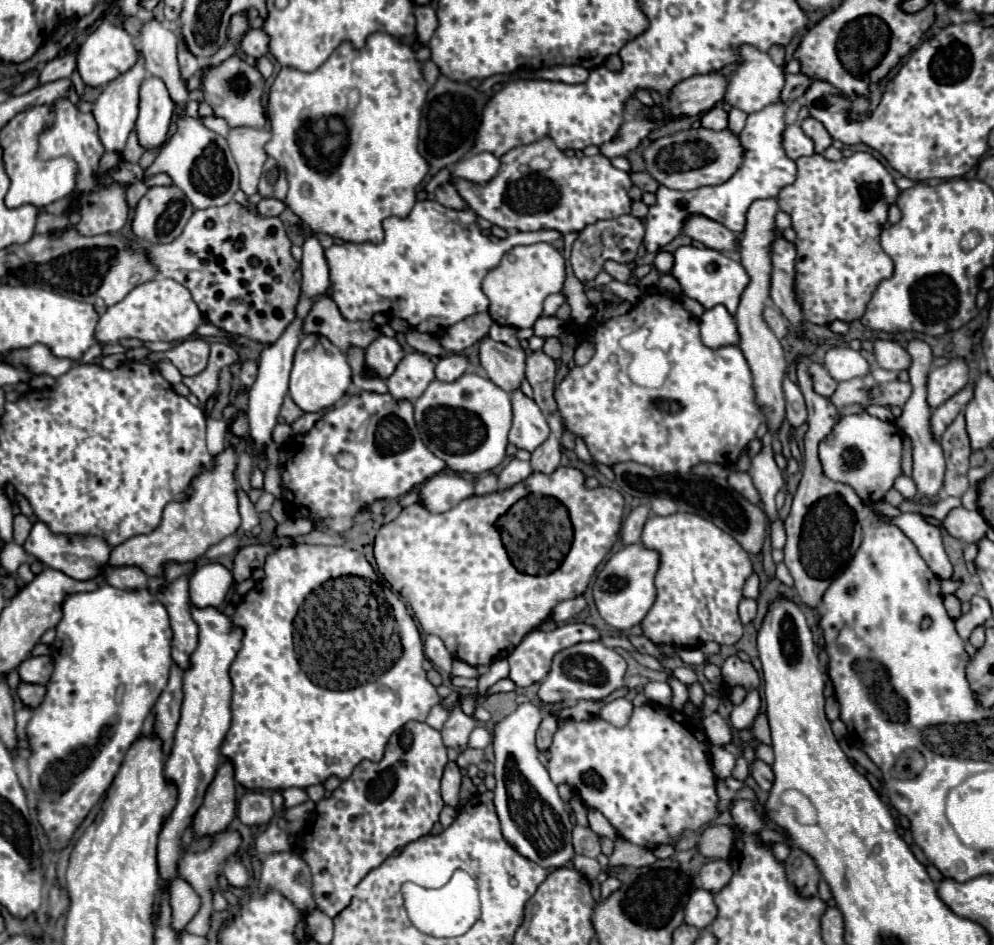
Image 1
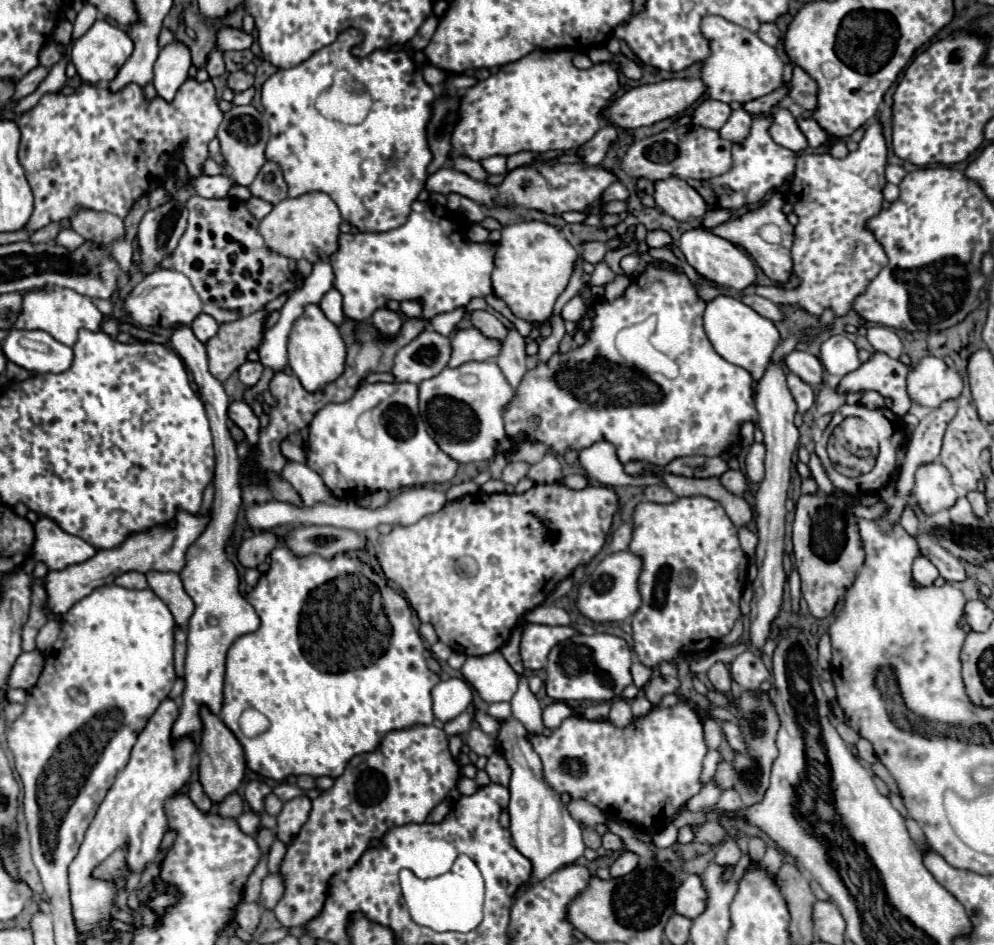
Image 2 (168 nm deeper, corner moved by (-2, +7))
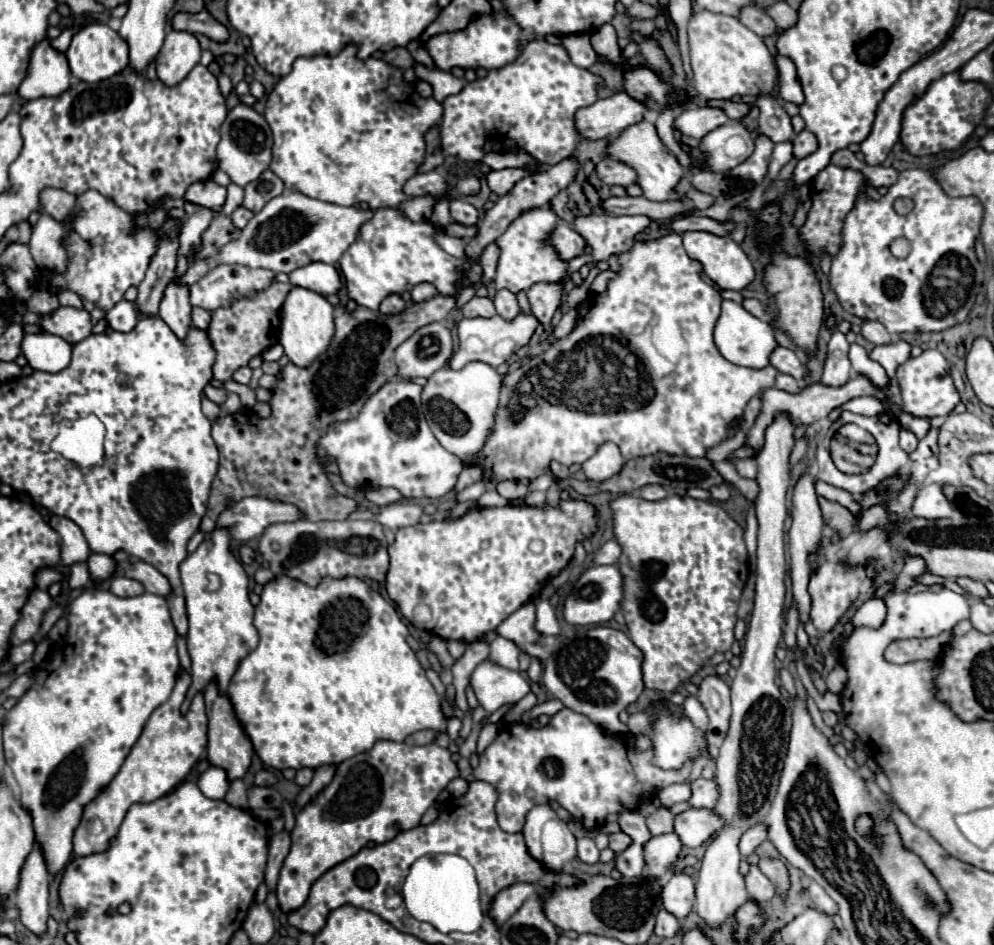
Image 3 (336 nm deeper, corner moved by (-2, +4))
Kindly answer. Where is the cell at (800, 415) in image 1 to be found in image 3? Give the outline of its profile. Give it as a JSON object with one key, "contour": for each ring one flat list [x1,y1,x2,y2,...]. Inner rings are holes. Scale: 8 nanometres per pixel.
{"contour":[[778,374,776,376,776,388,784,390,784,392,790,392,790,394,798,394,802,390,802,384,788,374]]}

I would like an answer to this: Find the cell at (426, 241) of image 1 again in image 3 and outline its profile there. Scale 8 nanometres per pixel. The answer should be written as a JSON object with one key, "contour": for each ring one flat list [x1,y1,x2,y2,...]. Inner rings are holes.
{"contour":[[398,208,376,210,374,216,360,228,354,244,340,258,340,272,348,298,354,300,358,306,378,310,380,302,386,296,402,294,422,282,434,284,440,296,458,296,458,292,468,286,480,288,482,266,476,260,460,260,446,254,438,246,434,238,436,234,438,228,432,222,412,222],[464,262,468,262,470,266,458,272,456,268,464,266]]}

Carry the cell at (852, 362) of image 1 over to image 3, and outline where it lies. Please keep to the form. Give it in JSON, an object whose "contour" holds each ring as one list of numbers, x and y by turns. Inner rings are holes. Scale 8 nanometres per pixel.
{"contour":[[834,330,828,342,828,356,824,362,824,376,822,384,828,386,842,386,850,378,850,360,848,360,848,340,842,332]]}

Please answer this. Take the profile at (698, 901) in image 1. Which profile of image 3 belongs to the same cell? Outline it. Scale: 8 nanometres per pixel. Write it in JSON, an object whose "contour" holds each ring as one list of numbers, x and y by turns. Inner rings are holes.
{"contour":[[684,872,674,874,670,878,670,882,662,888,664,908,670,914,674,914,676,918,680,918,680,920,684,920,688,916,688,912,694,906,694,900,696,900,694,880,688,874,684,874]]}

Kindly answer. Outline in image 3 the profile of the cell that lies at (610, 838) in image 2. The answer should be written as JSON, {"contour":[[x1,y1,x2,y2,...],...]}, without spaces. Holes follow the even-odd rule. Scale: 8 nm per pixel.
{"contour":[[618,832,618,834,610,834,610,848,614,852,622,852,624,848,628,848,630,844,630,836,626,836,624,832]]}

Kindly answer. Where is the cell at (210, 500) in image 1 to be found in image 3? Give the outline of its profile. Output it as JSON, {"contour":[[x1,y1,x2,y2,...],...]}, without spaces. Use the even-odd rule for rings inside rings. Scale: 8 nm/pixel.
{"contour":[[90,554,88,558,88,570,92,584,100,584,114,576,116,572,116,560,108,554]]}

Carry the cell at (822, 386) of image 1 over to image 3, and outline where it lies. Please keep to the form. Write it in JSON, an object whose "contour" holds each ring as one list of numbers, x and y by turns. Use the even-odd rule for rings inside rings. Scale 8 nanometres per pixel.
{"contour":[[778,346,776,352,772,352,770,364,772,364,778,372,790,374,790,376,794,376,796,380,808,376,808,368,806,368,806,364,796,356,796,352,794,352,794,350,788,350,788,348,782,348,782,346]]}

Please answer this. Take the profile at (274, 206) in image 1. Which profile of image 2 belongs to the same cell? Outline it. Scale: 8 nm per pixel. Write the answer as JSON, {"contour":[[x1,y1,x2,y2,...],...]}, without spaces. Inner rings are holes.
{"contour":[[250,197,250,199,246,201,246,209,252,213,252,217,262,219,262,217,266,217,266,215,272,211,272,205,266,203,266,201,262,201,262,199]]}

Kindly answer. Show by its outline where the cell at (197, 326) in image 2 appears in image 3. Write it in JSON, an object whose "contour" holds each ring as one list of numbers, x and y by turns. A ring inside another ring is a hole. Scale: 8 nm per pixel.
{"contour":[[194,308,192,310,192,324,198,328,198,330,208,330,210,328,210,320,212,320,212,314,204,308]]}

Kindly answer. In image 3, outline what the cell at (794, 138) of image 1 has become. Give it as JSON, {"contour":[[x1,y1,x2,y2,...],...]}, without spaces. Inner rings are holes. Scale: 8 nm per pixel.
{"contour":[[760,96,756,100,760,108,760,132,766,134,772,142,790,142,794,138,794,130,790,124,790,116,784,110,784,104,778,96]]}

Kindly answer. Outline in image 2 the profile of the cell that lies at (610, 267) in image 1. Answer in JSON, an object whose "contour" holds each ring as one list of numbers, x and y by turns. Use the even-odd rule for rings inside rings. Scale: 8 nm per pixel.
{"contour":[[586,241,580,245,580,257,592,265,604,261,604,255,606,255,606,245,600,243,600,241]]}

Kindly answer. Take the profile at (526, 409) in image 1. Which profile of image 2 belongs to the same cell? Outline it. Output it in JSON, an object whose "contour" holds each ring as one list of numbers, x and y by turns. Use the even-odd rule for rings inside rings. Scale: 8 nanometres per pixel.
{"contour":[[508,329,508,337,504,339,504,347,502,347,502,353,496,357,496,363,502,369,508,383,516,389,520,379,528,371,528,367,526,367,526,341,516,329]]}

